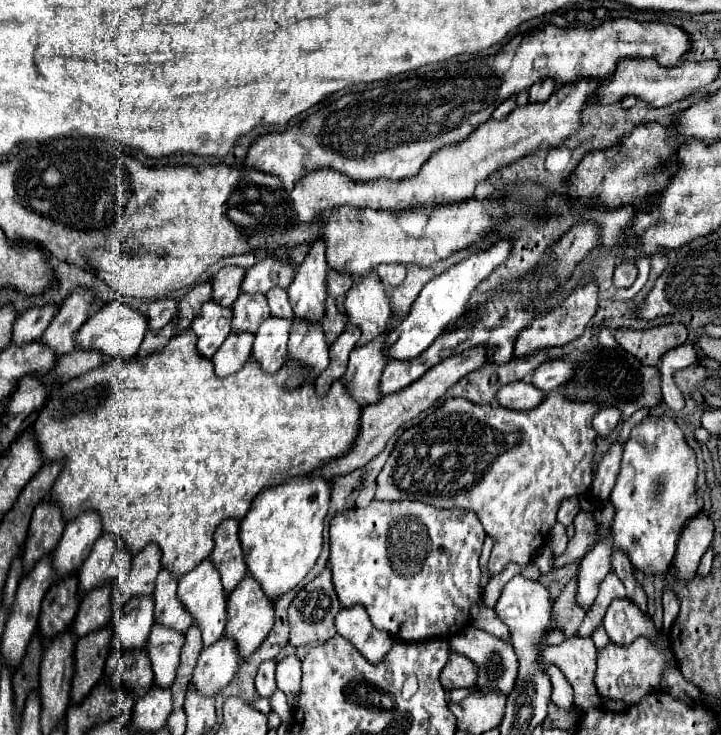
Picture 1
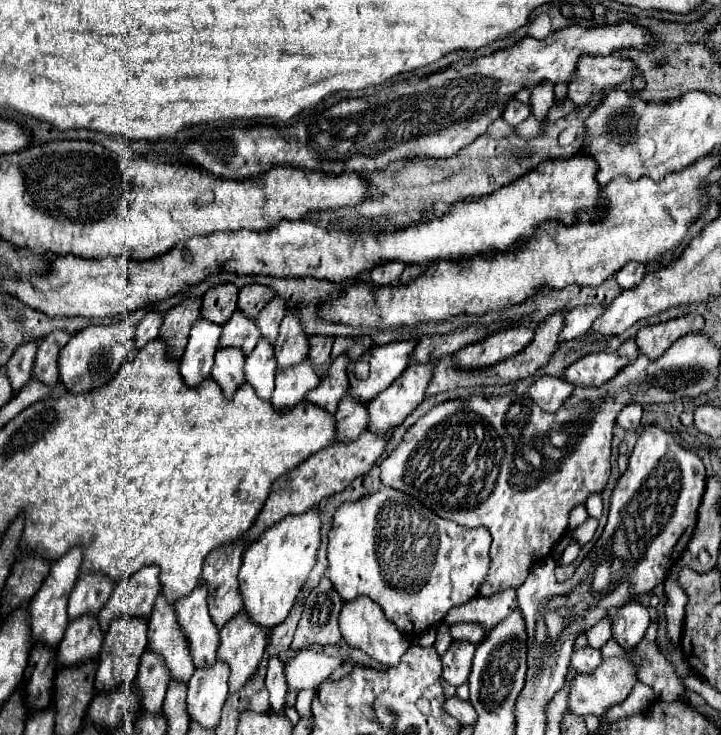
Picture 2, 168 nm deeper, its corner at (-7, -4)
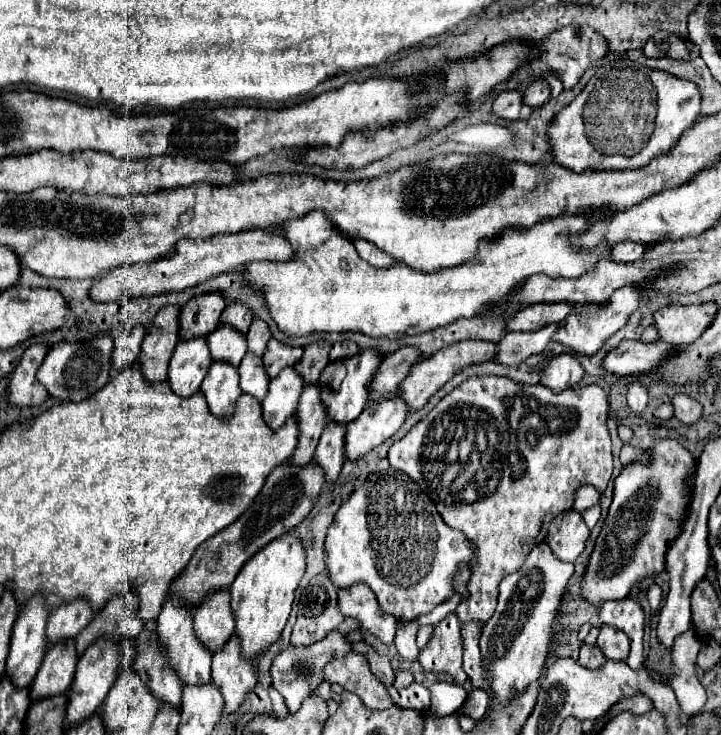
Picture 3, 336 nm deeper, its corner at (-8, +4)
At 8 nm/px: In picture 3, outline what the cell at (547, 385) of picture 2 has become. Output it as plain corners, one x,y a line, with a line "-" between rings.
563,353
547,363
541,375
541,385
549,387
551,391
563,391
567,387
577,385
583,379
583,373
585,371
579,365
579,361
573,355

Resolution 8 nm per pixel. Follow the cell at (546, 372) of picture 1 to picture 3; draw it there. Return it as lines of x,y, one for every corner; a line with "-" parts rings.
621,341
615,349
611,349
603,359
603,369
607,373
627,377
627,375
643,375
655,369
661,359
671,353
675,347
663,341
641,343
641,341

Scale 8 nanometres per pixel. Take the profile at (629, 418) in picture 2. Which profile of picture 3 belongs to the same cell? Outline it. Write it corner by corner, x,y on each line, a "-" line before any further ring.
631,383
627,389
627,405
633,413
643,413
647,407
647,387
643,383

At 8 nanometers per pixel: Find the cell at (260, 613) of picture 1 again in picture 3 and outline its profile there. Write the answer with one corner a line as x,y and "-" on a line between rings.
233,637
213,655
213,673
211,677
221,687
225,697
223,713
233,713
245,699
245,695
257,683
257,671
253,661
239,655
239,639

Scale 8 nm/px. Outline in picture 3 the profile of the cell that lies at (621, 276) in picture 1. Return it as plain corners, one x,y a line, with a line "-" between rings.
623,241
619,245
615,245
615,251
611,255
611,259
615,263
635,263
643,257
645,253
645,245
643,243
635,243
635,241

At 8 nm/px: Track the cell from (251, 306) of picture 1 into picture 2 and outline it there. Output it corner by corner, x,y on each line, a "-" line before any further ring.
238,311
230,317
230,321
222,327
222,335
218,341
218,349
224,347
238,347
246,355
254,349
258,343
258,327
252,319
246,319
246,315
238,315

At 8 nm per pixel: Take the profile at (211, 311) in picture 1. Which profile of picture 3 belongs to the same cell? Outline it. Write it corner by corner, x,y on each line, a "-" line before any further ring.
187,339
187,343
177,343
175,353
169,363
169,383
171,389
189,397
199,391
211,365
211,355
207,351
207,339

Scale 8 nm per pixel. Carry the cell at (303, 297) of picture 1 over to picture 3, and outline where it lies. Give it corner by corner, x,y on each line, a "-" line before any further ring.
271,339
267,343
267,349
263,353
263,363
269,377
275,377
283,367
295,365
303,355
301,347
291,347
285,343
279,343
277,339

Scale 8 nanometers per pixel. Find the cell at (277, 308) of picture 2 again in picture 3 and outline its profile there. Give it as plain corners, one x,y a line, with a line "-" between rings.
255,317
253,323
251,323
251,327
249,327
249,331
247,331
249,351
253,351
253,353
257,353
257,355
263,355
263,351
265,351
269,339
271,339
271,329
269,329
269,325
267,325
263,319

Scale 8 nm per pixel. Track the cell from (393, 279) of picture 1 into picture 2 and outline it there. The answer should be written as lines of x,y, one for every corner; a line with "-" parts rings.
400,261
380,263
380,265
372,267
368,275
370,275
372,283
376,283
376,285
392,285
392,283
396,283
396,281
400,279
400,275
402,275
404,267
406,267
406,265
404,265
404,263
400,263

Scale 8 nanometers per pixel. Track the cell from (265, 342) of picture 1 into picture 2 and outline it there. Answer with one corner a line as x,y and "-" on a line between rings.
260,339
254,351
246,355
244,379
254,387
260,399
270,401
274,391
274,377
276,377
276,363
274,363
272,343
262,343

